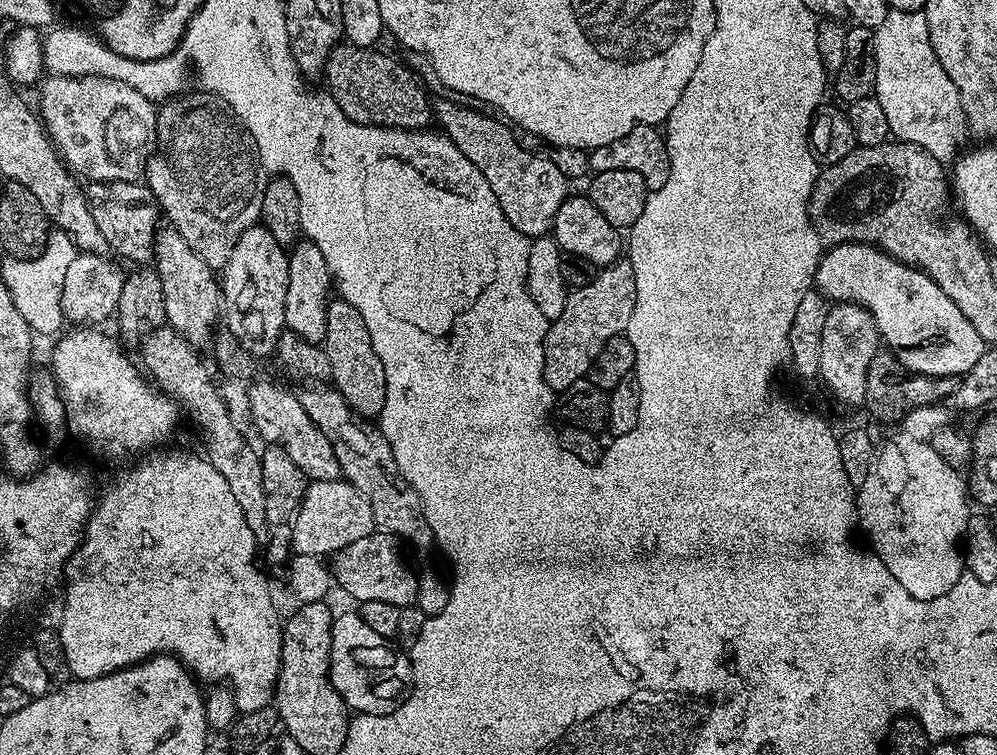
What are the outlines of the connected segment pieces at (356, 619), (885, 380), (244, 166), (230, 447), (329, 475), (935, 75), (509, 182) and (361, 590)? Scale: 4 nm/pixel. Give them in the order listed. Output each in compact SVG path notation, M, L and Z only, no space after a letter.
M359 611L344 612L332 621L330 678L334 690L353 713L385 716L407 698L412 687L412 661L407 651L399 652L387 636L370 630Z
M881 350L874 354L870 362L870 370L866 370L866 394L863 407L876 420L884 424L903 421L904 415L918 406L939 404L947 401L950 394L960 385L960 380L954 376L925 376L917 374L900 365L901 357L892 350Z
M185 91L159 105L155 151L148 160L146 187L151 190L167 223L176 228L186 242L190 242L194 254L198 254L198 258L202 258L202 262L206 262L213 270L220 270L230 258L238 238L242 238L245 230L260 220L265 181L260 180L262 168L258 163L254 142L232 115L228 104L215 93L195 91Z
M166 324L160 325L140 342L143 367L157 388L171 397L185 417L198 428L204 442L203 453L222 478L229 483L238 506L245 515L257 545L268 543L270 527L267 524L265 495L262 485L262 466L259 451L247 444L238 430L226 402L212 382L207 366L200 354L179 332Z
M276 388L272 392L272 400L250 401L248 412L252 415L252 424L256 427L257 434L264 442L283 447L294 460L295 466L305 473L309 481L341 479L338 458L334 458L332 444L326 438L326 434L318 430L310 414L302 410L302 402L294 392Z
M889 9L874 31L874 95L885 111L889 133L901 143L918 145L933 153L940 163L953 163L970 129L964 118L962 98L958 98L958 88L934 54L924 12Z
M440 98L435 101L435 123L444 135L452 139L454 146L458 146L458 150L462 150L462 154L466 154L466 158L470 158L470 162L474 162L478 170L482 170L510 226L514 226L514 230L529 238L545 235L551 229L558 208L570 195L570 181L564 177L562 170L558 170L558 166L554 166L554 162L550 162L547 154L535 156L530 149L523 148L512 137L513 129L503 119L487 111L475 112L464 105L467 103L448 99L452 98Z
M373 534L362 538L358 542L354 542L350 546L346 546L341 552L335 553L330 567L338 588L341 588L346 595L353 596L353 601L356 602L361 600L365 600L366 602L390 602L399 608L415 605L418 576L417 573L412 573L411 570L404 565L404 560L400 557L399 546L401 547L397 537L387 534Z

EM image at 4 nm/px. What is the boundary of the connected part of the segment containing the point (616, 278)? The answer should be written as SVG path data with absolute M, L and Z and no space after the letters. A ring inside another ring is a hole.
M626 258L601 267L586 286L569 291L562 314L549 323L544 339L544 377L553 393L562 393L566 386L574 386L574 382L585 379L594 358L598 358L598 350L602 350L610 338L627 333L635 301L636 279L632 263Z

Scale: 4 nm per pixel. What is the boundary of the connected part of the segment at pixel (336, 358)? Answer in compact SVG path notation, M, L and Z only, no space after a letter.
M339 298L329 299L322 347L326 358L330 358L331 383L352 407L352 411L361 418L379 417L386 400L386 370L382 366L382 358L374 354L374 342L370 342L366 318L362 318L362 314L358 314L350 302Z

